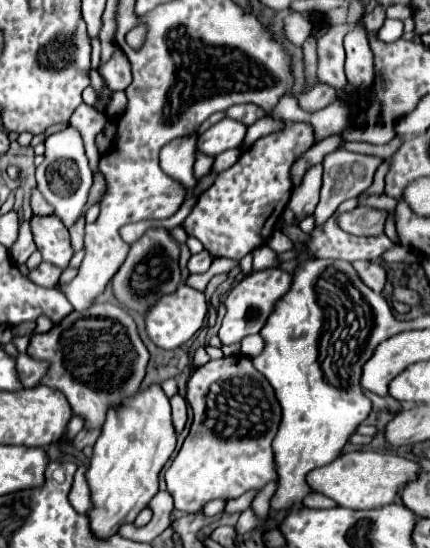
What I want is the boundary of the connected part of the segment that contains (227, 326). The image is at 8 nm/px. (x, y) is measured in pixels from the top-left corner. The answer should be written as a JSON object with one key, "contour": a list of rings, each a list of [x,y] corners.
{"contour":[[[262,271],[262,273],[246,275],[240,283],[232,287],[232,291],[228,293],[224,301],[226,315],[224,315],[220,333],[218,333],[220,341],[224,345],[230,345],[230,343],[242,341],[246,335],[260,333],[262,325],[266,325],[270,313],[274,311],[278,299],[290,291],[290,285],[292,285],[292,273],[286,273],[286,271]]]}

